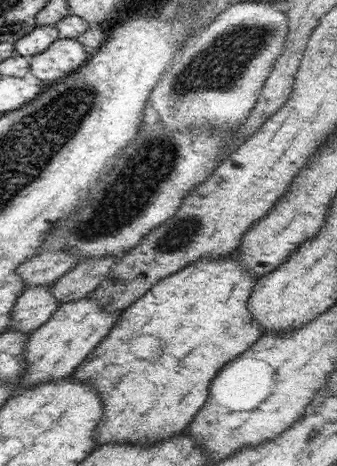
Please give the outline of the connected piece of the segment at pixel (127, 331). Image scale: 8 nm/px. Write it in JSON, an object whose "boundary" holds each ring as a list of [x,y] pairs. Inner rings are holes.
{"boundary":[[[238,252],[226,258],[197,260],[156,283],[143,297],[124,309],[108,336],[74,370],[72,377],[94,384],[104,402],[104,420],[94,432],[96,444],[152,444],[182,432],[202,408],[208,386],[218,370],[238,354],[246,352],[263,334],[262,327],[250,318],[248,294],[256,284],[240,266]]]}

